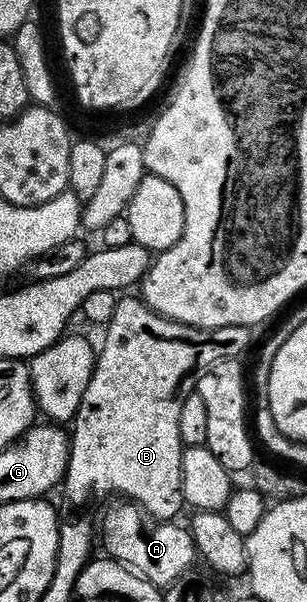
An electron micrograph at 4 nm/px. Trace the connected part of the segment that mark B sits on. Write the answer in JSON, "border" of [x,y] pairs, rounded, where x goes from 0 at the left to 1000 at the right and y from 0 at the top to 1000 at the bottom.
{"border":[[[456,493],[436,497],[388,495],[378,507],[378,520],[365,520],[358,535],[342,538],[339,550],[345,558],[332,563],[332,576],[316,585],[306,598],[306,618],[293,628],[287,646],[274,646],[274,659],[261,686],[244,689],[235,698],[235,714],[228,724],[228,757],[221,759],[221,772],[215,774],[215,787],[208,791],[208,809],[228,816],[270,816],[274,821],[293,822],[309,816],[319,822],[397,822],[401,831],[450,837],[479,855],[515,865],[554,865],[570,860],[567,854],[580,847],[596,847],[593,832],[593,751],[599,748],[586,733],[586,679],[599,674],[599,659],[612,659],[645,641],[645,628],[671,618],[678,610],[720,603],[726,596],[759,596],[785,591],[785,583],[814,570],[811,543],[772,543],[769,540],[743,540],[739,543],[629,543],[609,537],[590,537],[570,530],[550,530],[531,523],[511,523],[498,513],[476,508],[476,502]]]}

